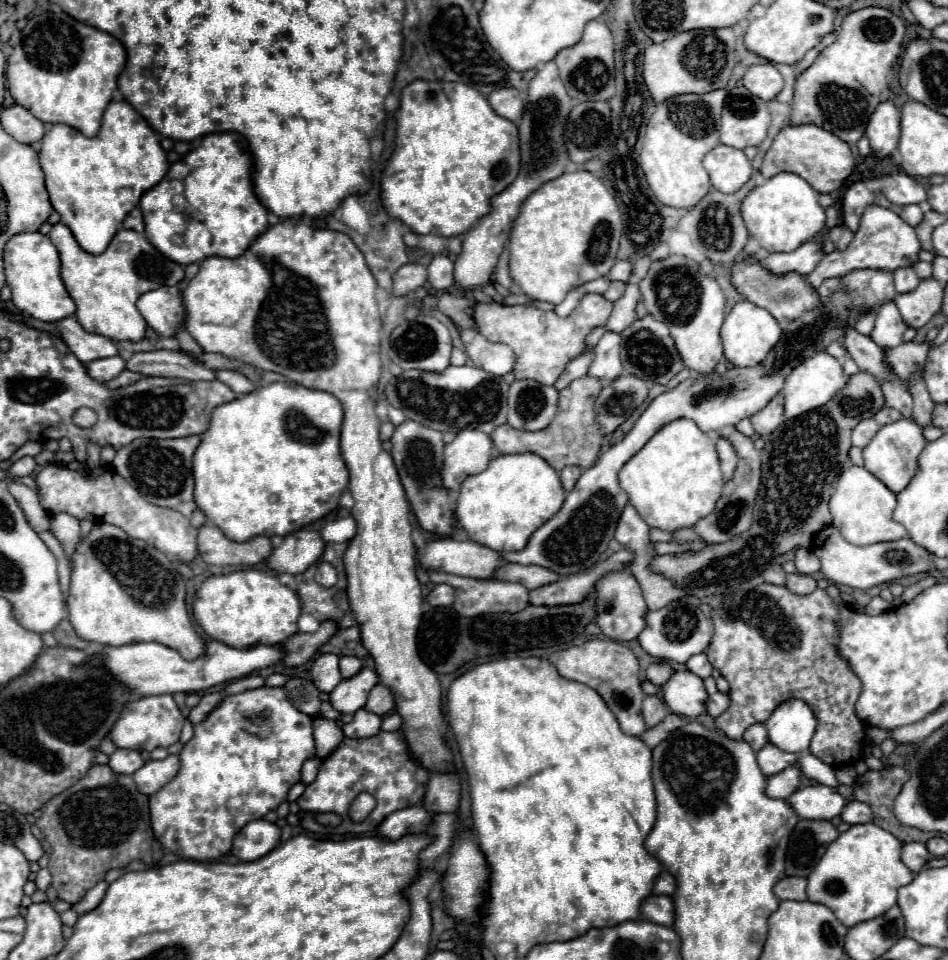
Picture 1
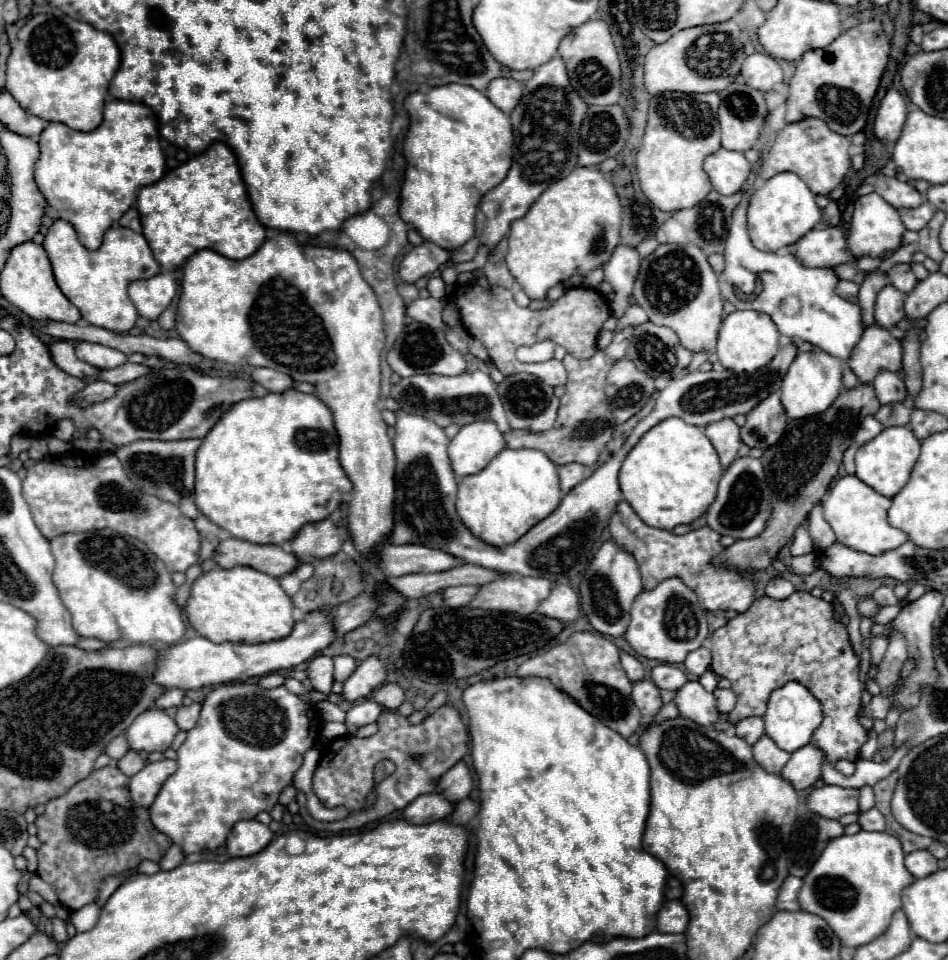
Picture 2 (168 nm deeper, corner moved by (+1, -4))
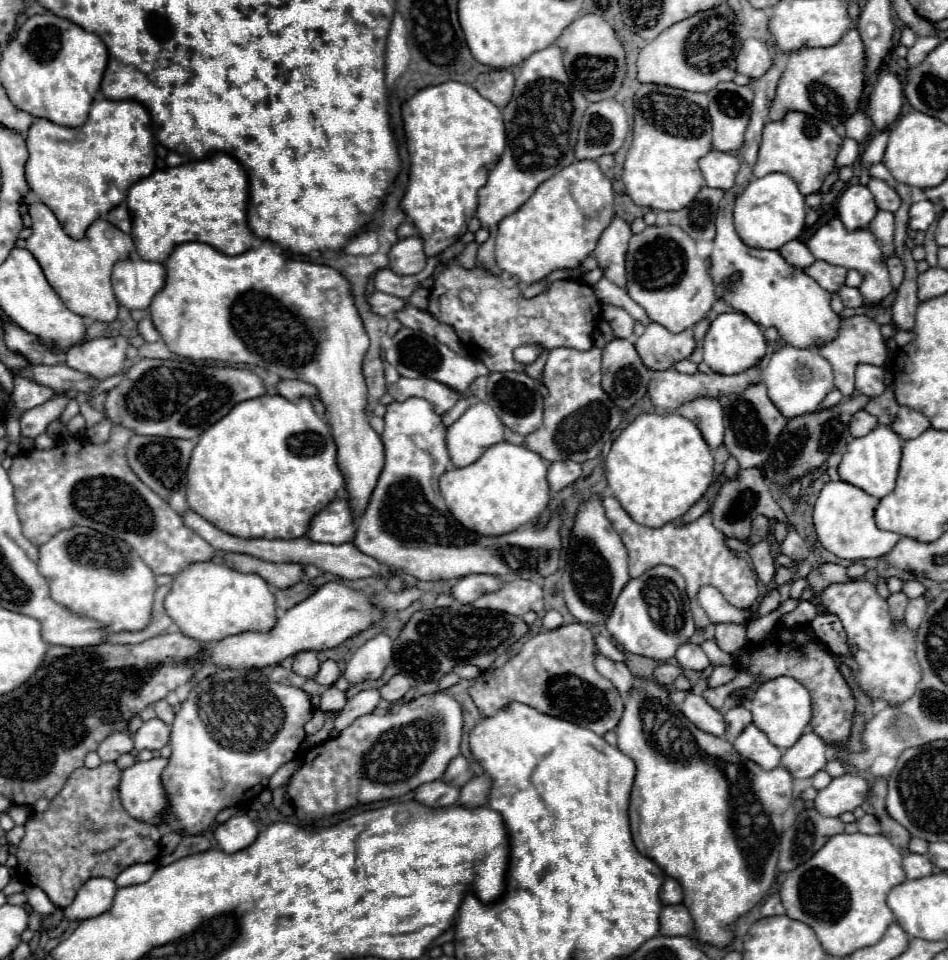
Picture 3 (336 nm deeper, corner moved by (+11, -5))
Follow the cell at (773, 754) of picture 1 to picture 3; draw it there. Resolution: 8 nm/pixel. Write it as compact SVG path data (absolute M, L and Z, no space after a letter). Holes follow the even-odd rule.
M753 723L739 733L739 737L733 741L733 747L737 747L737 751L747 759L759 763L763 769L773 769L781 763L781 749L775 747Z

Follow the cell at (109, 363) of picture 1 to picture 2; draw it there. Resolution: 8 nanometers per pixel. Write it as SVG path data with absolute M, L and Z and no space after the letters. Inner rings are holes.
M61 340L61 342L55 342L55 344L49 344L49 350L51 350L51 356L53 356L55 364L63 372L67 372L67 374L71 374L75 378L81 378L85 382L99 380L99 368L95 368L95 366L79 360L75 356L75 350L73 350L71 342Z

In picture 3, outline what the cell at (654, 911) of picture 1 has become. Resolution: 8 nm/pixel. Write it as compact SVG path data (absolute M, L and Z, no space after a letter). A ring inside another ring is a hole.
M665 905L661 911L661 935L693 935L693 919L685 905Z

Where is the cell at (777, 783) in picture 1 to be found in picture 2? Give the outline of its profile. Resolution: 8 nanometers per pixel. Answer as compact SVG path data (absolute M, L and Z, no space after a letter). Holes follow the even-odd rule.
M807 744L791 754L791 760L781 770L781 778L787 778L795 790L805 790L815 784L815 780L821 776L821 764L825 760L825 754L813 746Z

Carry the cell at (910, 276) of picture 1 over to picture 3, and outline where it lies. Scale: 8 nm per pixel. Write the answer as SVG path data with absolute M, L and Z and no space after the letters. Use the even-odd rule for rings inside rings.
M891 257L887 261L887 267L889 267L889 273L891 273L891 285L897 289L903 281L903 263L899 257Z

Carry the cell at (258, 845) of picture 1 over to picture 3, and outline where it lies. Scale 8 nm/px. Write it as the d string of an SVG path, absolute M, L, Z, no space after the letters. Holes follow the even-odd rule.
M235 815L217 827L215 839L225 853L237 853L237 851L249 847L249 843L253 843L253 839L257 839L257 833L259 833L259 829L251 817Z

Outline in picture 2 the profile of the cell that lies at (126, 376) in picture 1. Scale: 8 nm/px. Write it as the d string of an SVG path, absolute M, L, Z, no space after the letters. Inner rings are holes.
M97 380L97 382L91 382L85 386L85 390L77 396L79 398L79 406L85 408L93 402L101 402L101 400L107 400L111 398L115 392L119 390L117 384L111 384L111 382L103 382L103 380Z

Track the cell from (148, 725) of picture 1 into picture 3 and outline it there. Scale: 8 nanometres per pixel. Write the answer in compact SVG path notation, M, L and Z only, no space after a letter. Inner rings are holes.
M149 719L135 733L135 749L161 749L169 743L169 733L171 727L167 723L161 719Z

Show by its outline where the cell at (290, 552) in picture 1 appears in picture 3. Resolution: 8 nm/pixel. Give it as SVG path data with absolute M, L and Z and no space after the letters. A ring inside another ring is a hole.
M335 499L329 503L319 515L313 517L311 529L307 533L309 539L317 543L349 543L355 535L353 509L347 499Z

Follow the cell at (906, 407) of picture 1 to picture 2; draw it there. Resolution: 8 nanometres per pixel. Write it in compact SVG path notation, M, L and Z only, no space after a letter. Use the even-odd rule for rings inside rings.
M881 372L873 380L875 394L881 404L893 404L893 402L903 402L907 396L907 388L901 380L899 374L895 372Z

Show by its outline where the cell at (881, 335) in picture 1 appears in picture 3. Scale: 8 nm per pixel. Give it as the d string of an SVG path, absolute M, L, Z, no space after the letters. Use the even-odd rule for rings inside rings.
M831 219L829 223L821 225L813 237L807 243L809 251L813 253L815 259L827 261L831 265L841 265L845 269L855 269L861 273L863 283L861 283L861 295L865 301L869 301L871 305L877 305L885 295L889 295L893 291L891 283L889 283L889 271L887 271L887 263L885 263L885 255L873 235L871 229L857 229L857 231L847 231L845 225L839 219Z

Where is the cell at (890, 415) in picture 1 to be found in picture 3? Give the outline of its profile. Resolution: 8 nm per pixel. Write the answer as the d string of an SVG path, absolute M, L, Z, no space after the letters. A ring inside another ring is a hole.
M887 387L881 395L871 397L869 403L867 403L867 407L865 407L865 411L871 413L873 417L877 417L881 425L891 423L891 421L895 419L897 411L899 411L899 403L895 401L895 393L893 393L893 389Z

